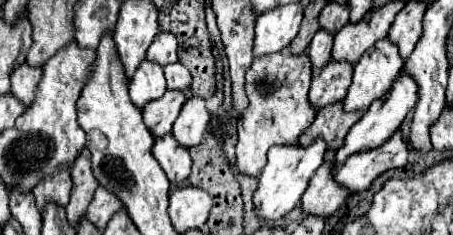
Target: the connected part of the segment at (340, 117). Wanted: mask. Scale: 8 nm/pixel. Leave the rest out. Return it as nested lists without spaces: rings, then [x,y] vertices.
[[[343,103],[329,105],[317,113],[311,127],[303,133],[303,137],[299,137],[299,145],[311,145],[315,139],[321,137],[327,143],[329,151],[337,151],[343,145],[343,139],[349,133],[349,129],[359,119],[361,119],[361,113],[359,111],[345,113]]]

